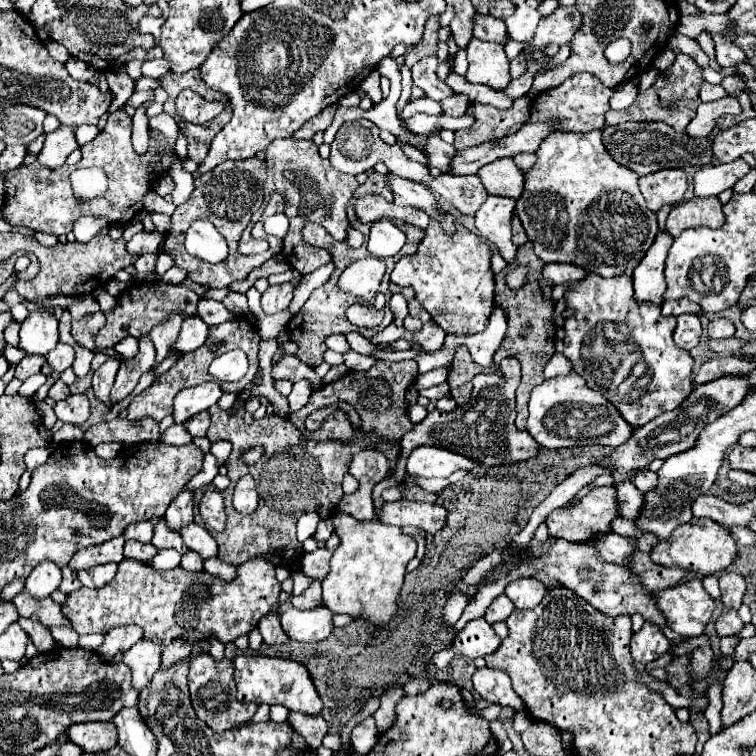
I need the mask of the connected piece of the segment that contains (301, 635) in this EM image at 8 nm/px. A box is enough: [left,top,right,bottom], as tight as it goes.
[279,605,333,641]

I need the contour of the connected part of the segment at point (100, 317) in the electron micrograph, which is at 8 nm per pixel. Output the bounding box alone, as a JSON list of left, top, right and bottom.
[71,311,105,349]

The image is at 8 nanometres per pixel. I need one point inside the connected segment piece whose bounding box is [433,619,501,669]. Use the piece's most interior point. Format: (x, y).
(478, 639)

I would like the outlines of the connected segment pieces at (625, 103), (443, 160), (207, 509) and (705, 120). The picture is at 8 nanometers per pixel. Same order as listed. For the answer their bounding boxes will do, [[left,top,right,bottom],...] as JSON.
[[609,81,639,109],[427,131,457,173],[199,491,227,531],[687,97,741,137]]

